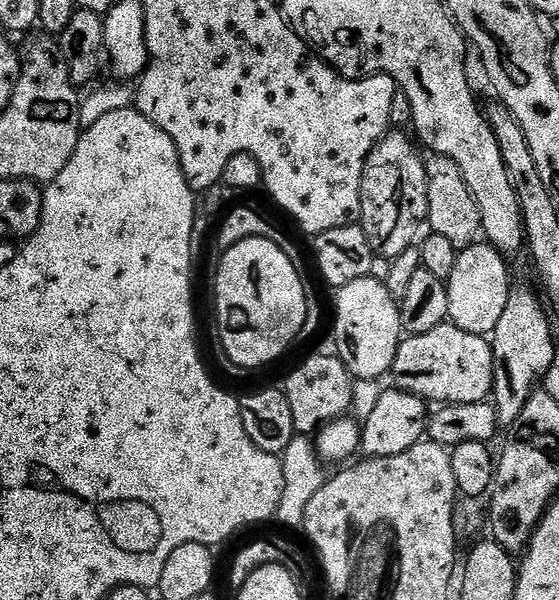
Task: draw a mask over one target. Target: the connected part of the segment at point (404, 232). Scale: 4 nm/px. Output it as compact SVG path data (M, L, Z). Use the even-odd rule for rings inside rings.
M400 129L389 130L376 144L368 154L360 186L362 213L359 226L364 228L373 256L389 261L396 259L398 253L406 253L406 249L417 242L420 226L423 228L428 218L425 160L416 152L417 144L404 134Z

